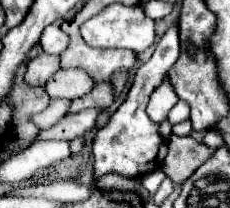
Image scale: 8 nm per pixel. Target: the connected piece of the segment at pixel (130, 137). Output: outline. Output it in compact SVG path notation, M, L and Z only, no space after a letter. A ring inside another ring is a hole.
M177 21L171 23L167 33L159 39L151 59L143 63L133 79L133 85L127 93L123 105L111 115L105 127L101 127L93 139L93 155L95 155L95 181L105 173L119 173L125 177L143 177L149 171L155 171L161 165L165 153L165 139L157 131L157 123L149 119L145 107L149 103L149 95L161 83L163 75L173 67L179 57L179 31Z

